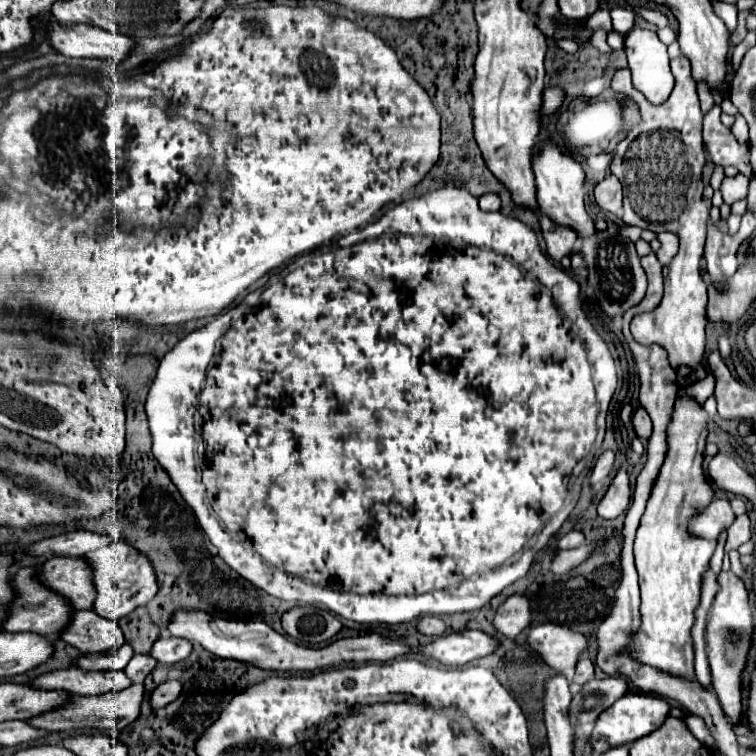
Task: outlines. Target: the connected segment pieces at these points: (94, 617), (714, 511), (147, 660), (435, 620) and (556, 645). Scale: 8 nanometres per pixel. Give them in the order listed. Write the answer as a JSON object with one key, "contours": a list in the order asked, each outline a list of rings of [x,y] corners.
{"contours":[[[[75,611],[71,623],[59,633],[59,639],[77,647],[81,653],[111,651],[125,643],[119,625],[93,611]]],[[[713,499],[699,515],[691,517],[689,529],[691,535],[701,539],[719,537],[723,527],[729,527],[733,523],[733,511],[729,501],[725,499]]],[[[135,655],[129,665],[125,667],[125,673],[133,683],[143,683],[143,679],[153,671],[157,661],[151,655]]],[[[423,615],[417,619],[417,631],[423,635],[443,635],[445,631],[445,623],[439,617],[433,615]]],[[[543,623],[531,627],[527,635],[527,645],[535,653],[539,653],[545,665],[553,667],[559,673],[565,673],[571,679],[577,657],[587,647],[587,639],[581,633],[571,631],[569,627]]]]}

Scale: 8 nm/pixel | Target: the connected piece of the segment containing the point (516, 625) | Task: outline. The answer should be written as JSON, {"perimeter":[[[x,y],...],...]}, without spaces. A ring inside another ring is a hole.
{"perimeter":[[[511,595],[503,601],[503,605],[495,611],[493,627],[503,637],[517,637],[531,623],[531,609],[527,597]]]}

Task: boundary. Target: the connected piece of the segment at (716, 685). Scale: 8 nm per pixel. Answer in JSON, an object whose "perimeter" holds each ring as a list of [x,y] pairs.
{"perimeter":[[[733,573],[719,575],[721,589],[717,591],[713,603],[713,615],[707,625],[707,645],[709,645],[709,667],[713,677],[713,689],[719,697],[723,711],[731,717],[733,723],[741,723],[741,691],[739,691],[739,675],[747,659],[747,651],[751,645],[751,631],[755,627],[755,619],[749,607],[749,593],[743,581]]]}

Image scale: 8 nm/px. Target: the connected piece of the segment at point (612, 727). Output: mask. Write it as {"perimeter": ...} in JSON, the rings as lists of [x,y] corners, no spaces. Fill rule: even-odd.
{"perimeter":[[[627,693],[625,697],[621,697],[619,701],[615,701],[609,709],[605,709],[599,715],[599,719],[595,723],[595,729],[589,735],[591,751],[597,753],[597,755],[601,755],[603,751],[609,751],[611,747],[621,747],[621,745],[637,741],[639,737],[649,735],[659,725],[663,725],[663,721],[667,719],[667,713],[669,713],[669,703],[665,699],[655,697],[655,695]]]}

